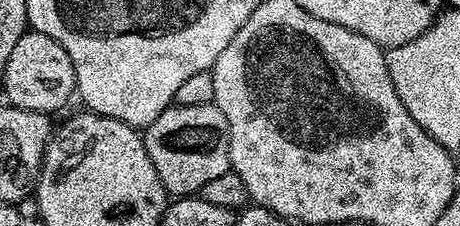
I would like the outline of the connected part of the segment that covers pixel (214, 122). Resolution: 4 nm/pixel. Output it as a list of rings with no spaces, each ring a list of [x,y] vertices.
[[[214,103],[203,106],[179,104],[164,108],[159,118],[144,129],[143,139],[147,154],[155,166],[155,174],[159,174],[166,193],[174,197],[200,193],[211,178],[230,171],[227,118],[223,118]]]

